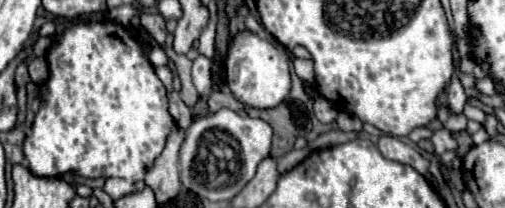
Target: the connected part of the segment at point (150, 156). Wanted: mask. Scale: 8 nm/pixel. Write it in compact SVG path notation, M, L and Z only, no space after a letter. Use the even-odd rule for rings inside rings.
M79 22L55 36L47 52L49 76L39 86L41 104L35 114L31 132L23 140L27 168L39 178L61 178L73 172L83 178L123 178L129 182L143 180L165 148L165 140L175 126L169 114L169 98L163 82L155 74L147 46L131 36L119 22Z

